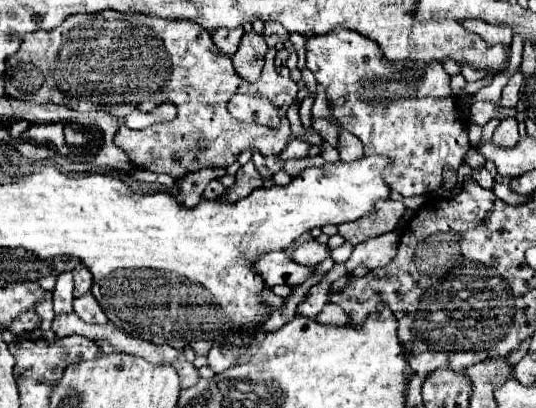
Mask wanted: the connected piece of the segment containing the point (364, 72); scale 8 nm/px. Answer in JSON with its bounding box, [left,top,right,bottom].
[305,29,471,197]

